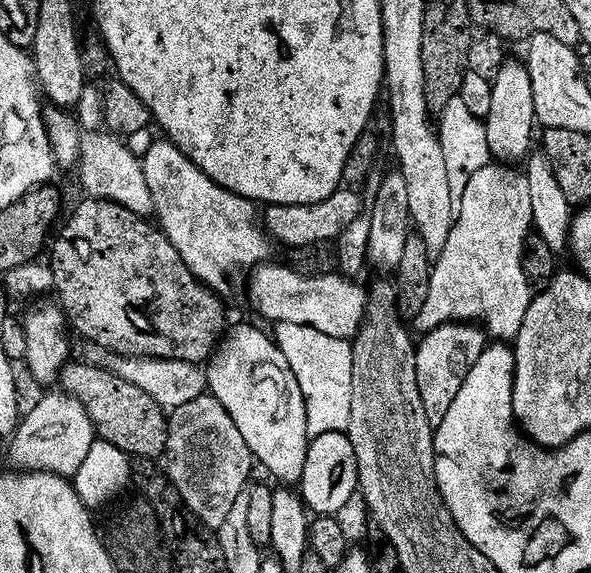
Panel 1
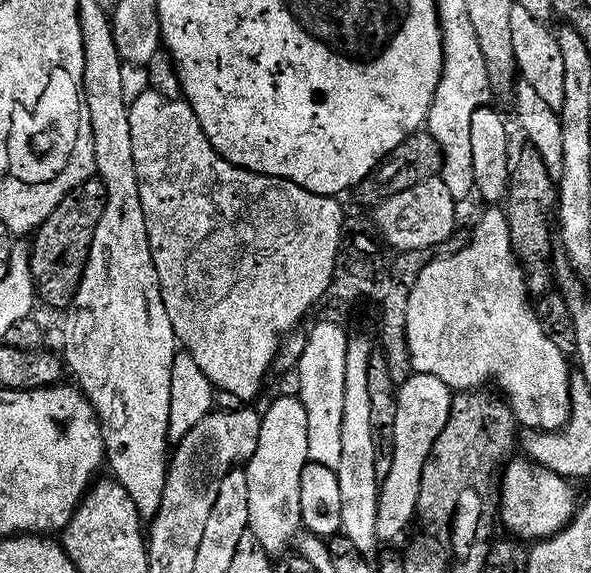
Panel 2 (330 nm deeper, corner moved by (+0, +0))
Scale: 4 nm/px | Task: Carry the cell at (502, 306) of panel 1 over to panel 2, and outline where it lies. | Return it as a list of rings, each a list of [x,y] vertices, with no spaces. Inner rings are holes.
[[[499,207],[488,208],[480,218],[478,224],[473,225],[471,242],[466,249],[456,254],[445,255],[444,259],[435,259],[421,272],[415,286],[412,288],[412,296],[409,298],[407,310],[407,342],[411,352],[411,364],[415,373],[430,373],[436,378],[446,382],[448,388],[454,392],[477,391],[487,387],[492,381],[498,383],[497,391],[502,393],[515,414],[517,423],[528,430],[541,430],[544,432],[560,431],[568,424],[571,412],[571,377],[572,370],[568,368],[565,354],[557,342],[546,332],[543,324],[536,316],[530,302],[532,302],[528,290],[527,276],[523,265],[517,261],[513,250],[513,242],[510,238],[509,222],[506,213]]]

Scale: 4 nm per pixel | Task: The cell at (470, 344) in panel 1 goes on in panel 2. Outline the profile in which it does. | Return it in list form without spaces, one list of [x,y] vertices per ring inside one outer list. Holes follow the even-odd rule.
[[[415,373],[408,381],[399,385],[398,414],[394,418],[394,458],[388,473],[382,477],[380,486],[380,505],[378,506],[376,539],[380,542],[396,542],[400,535],[408,528],[411,520],[417,519],[418,490],[422,486],[422,470],[426,466],[426,458],[430,458],[430,450],[434,450],[434,442],[438,442],[438,434],[442,434],[443,427],[449,421],[450,406],[454,392],[448,388],[446,382],[430,373]]]

